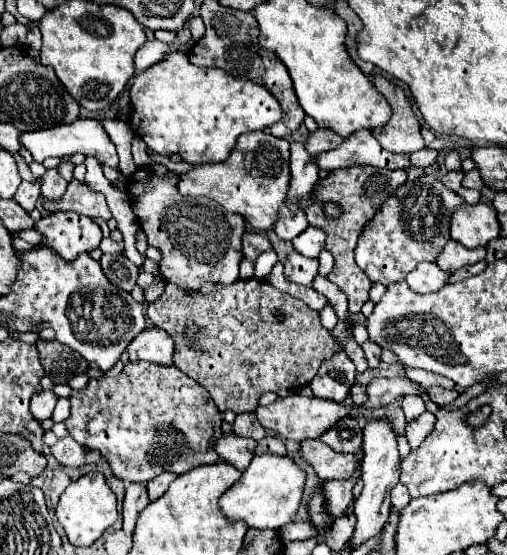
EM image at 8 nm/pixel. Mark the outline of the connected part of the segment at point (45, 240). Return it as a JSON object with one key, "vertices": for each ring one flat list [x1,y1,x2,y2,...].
{"vertices":[[53,212,35,222,35,230,43,236,37,246,47,246,65,260,97,248,103,238,91,218,75,212]]}

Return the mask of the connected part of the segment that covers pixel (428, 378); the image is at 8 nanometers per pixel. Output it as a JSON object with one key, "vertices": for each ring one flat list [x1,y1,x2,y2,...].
{"vertices":[[403,366,406,375,409,379,423,385,422,387,427,390,431,386,441,386,442,388,453,389,455,387,455,383,448,378,445,378,438,374,433,374,432,372,427,372,425,370,409,368,407,366]]}

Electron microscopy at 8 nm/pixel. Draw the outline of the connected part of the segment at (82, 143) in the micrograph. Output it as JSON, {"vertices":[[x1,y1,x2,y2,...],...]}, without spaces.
{"vertices":[[77,118,75,122,71,124,61,124,61,126,53,126,49,130,37,130,37,132,31,132,31,134,21,134,19,136,19,142,21,146,25,146,31,156,37,160,37,162,43,162,45,158,63,158,63,156,71,156,75,152,79,154,85,154,85,156,93,156,97,158,101,164,109,164,113,168,117,168,117,150,115,150,115,144,111,142,109,134,105,132,105,128,101,126,99,120,93,120,93,118]]}

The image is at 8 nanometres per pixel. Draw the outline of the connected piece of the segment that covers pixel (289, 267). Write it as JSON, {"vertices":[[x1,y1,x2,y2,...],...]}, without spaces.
{"vertices":[[293,252,287,258,287,262,285,262,285,276,291,282,303,284,303,286,311,286,313,280,315,280,315,276,317,276,317,268,319,268,317,260,301,256,299,252]]}

